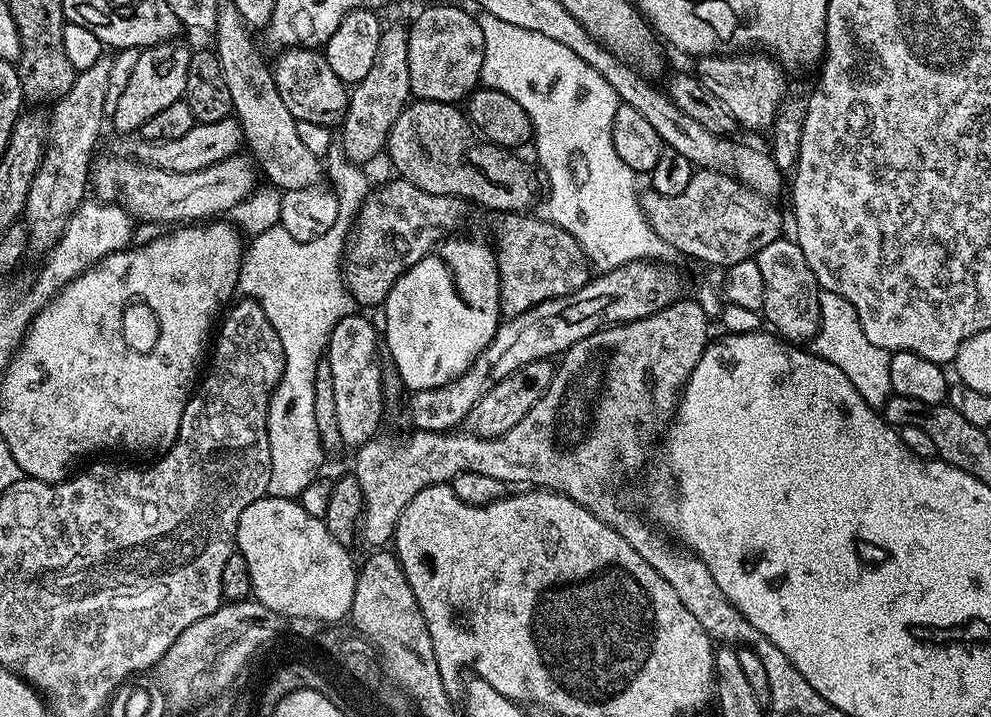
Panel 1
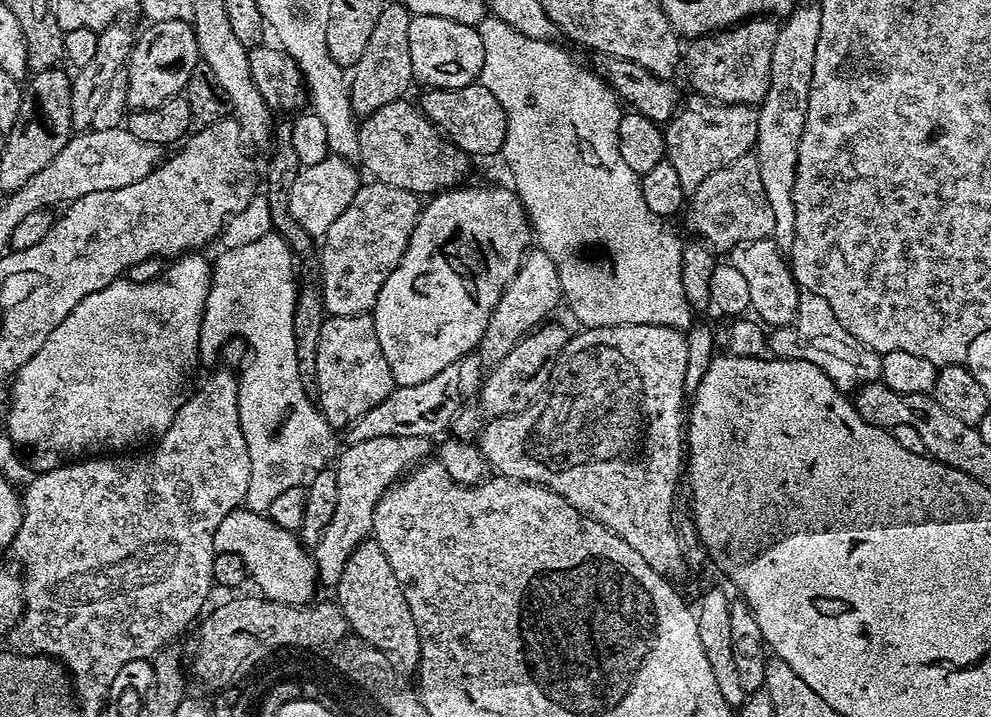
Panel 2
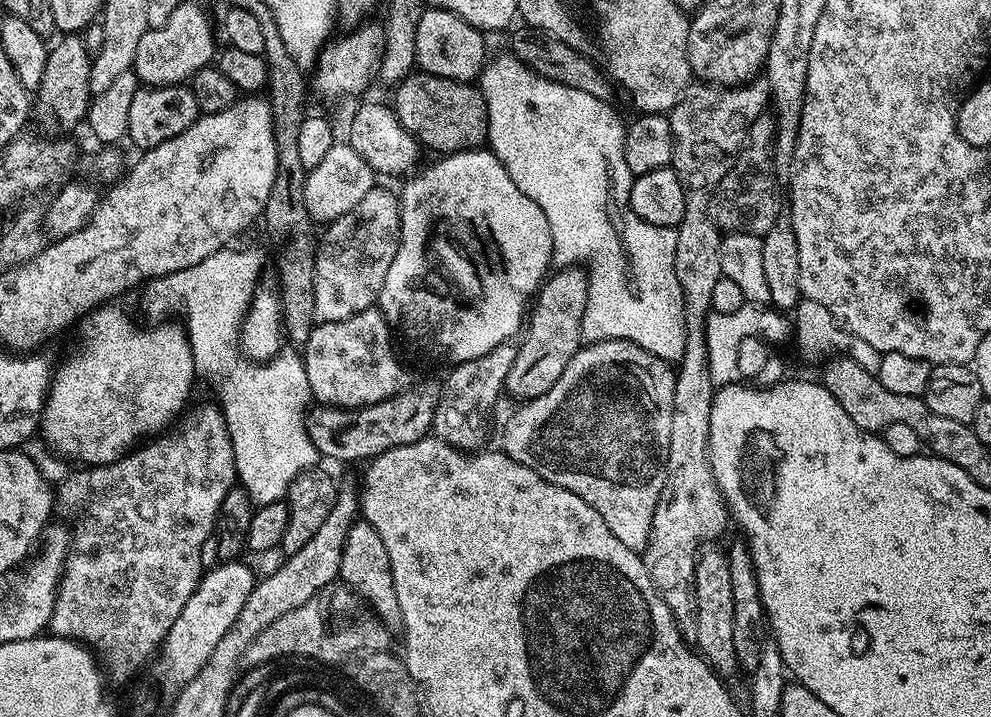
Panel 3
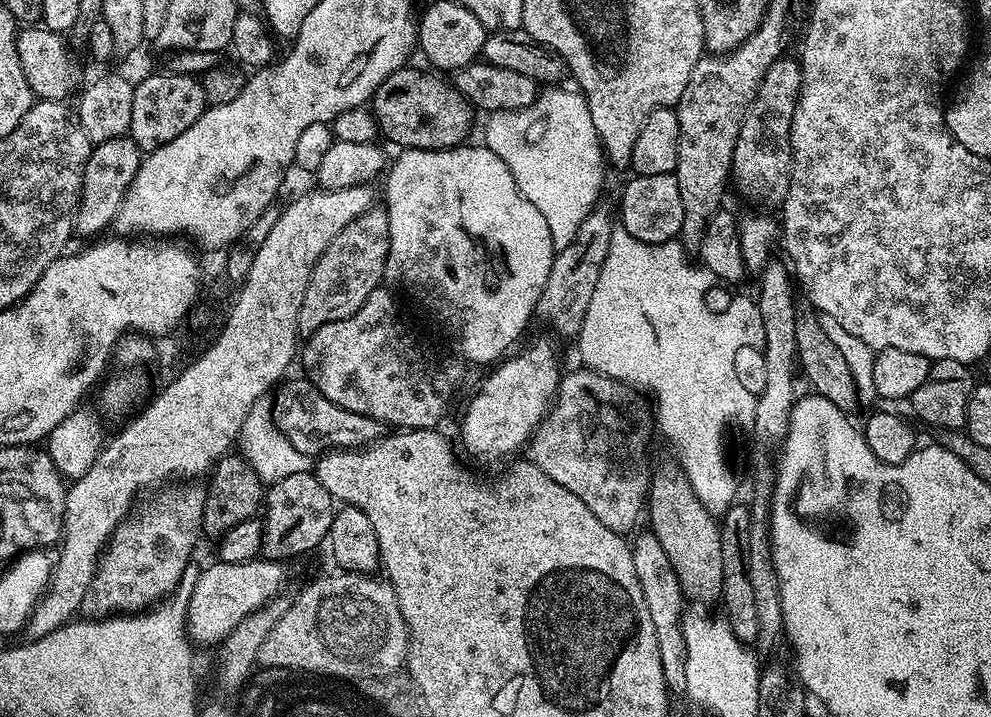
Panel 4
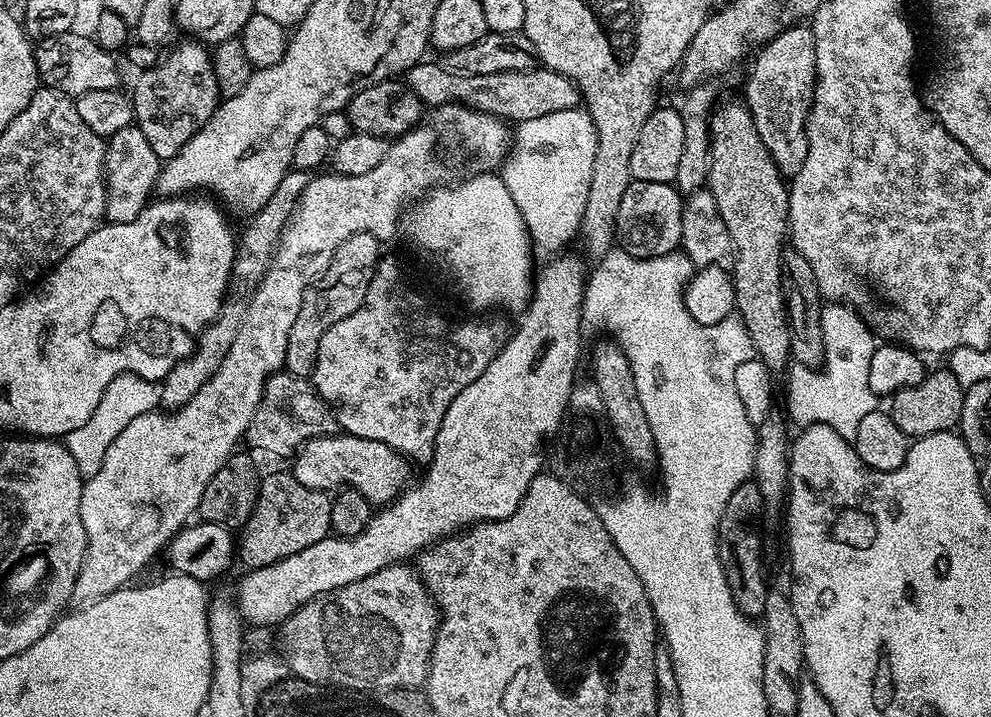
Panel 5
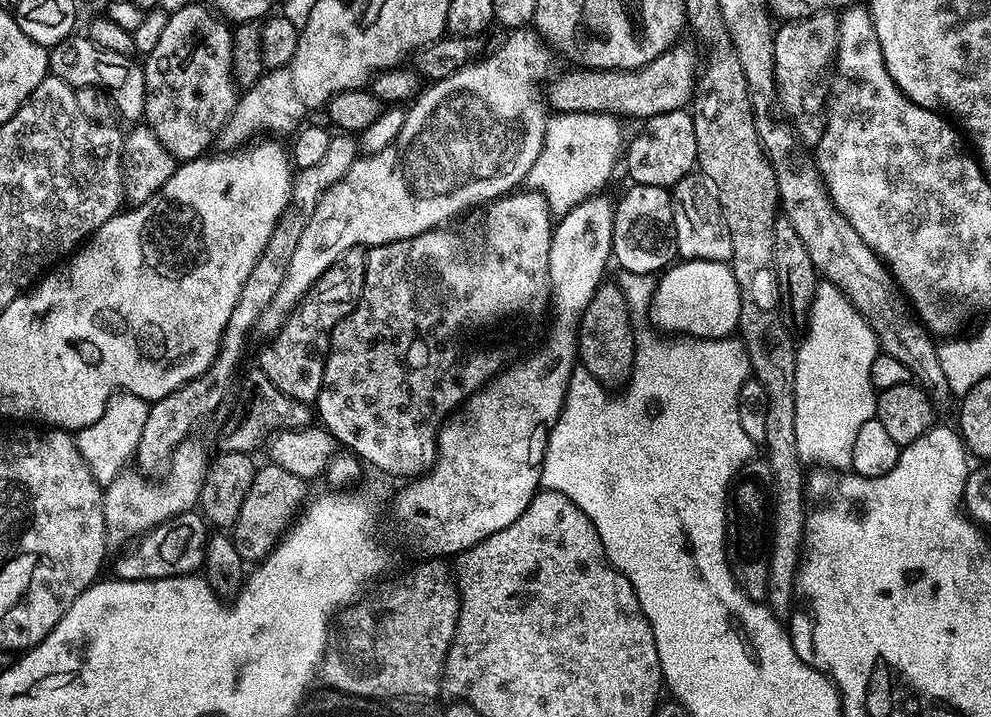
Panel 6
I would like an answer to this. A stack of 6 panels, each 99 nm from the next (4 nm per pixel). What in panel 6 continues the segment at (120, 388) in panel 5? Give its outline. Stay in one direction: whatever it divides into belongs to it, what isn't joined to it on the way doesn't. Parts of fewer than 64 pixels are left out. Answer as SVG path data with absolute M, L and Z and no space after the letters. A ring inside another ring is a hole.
M121 391L108 400L98 421L81 428L75 435L79 453L86 459L91 473L102 488L111 485L135 457L149 410L149 401Z

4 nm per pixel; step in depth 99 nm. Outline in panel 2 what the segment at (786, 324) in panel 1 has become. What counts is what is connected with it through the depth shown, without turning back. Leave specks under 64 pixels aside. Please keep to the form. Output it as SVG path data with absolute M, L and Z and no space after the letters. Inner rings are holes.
M771 238L748 240L745 244L730 249L730 263L741 271L749 286L751 311L765 325L772 328L780 328L783 324L795 321L798 302L802 295L802 289L792 272L791 263L786 259L785 253L783 256L780 252L783 252L781 245Z

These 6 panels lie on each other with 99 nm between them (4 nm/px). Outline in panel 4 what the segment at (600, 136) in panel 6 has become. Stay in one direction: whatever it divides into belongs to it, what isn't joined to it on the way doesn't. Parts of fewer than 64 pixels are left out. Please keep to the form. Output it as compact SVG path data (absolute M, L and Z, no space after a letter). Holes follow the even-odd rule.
M552 86L541 91L535 102L509 112L494 112L487 117L483 143L514 174L518 190L538 206L546 226L550 226L553 249L570 246L578 226L597 207L604 188L606 157L590 118L588 103L571 87Z

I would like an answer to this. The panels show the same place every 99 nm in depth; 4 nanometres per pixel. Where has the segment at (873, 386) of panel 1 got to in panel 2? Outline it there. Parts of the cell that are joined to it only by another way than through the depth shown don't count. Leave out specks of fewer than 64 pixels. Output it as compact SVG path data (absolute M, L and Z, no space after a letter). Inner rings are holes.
M804 292L798 302L795 321L772 328L768 338L771 355L785 360L814 362L842 390L855 390L862 384L880 380L881 353L873 352L842 326L826 298ZM849 388L849 389L848 389Z

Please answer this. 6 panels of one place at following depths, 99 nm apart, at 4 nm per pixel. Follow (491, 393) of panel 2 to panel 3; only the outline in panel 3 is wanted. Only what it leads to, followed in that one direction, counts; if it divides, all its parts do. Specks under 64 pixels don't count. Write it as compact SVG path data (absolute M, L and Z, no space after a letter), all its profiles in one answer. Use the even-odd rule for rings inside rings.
M580 266L561 267L540 285L526 316L524 341L516 348L514 366L510 366L504 382L503 391L512 395L516 402L538 398L546 394L546 390L550 390L554 382L558 382L558 374L566 370L566 362L574 358L574 354L582 346L580 319L587 297L588 273Z

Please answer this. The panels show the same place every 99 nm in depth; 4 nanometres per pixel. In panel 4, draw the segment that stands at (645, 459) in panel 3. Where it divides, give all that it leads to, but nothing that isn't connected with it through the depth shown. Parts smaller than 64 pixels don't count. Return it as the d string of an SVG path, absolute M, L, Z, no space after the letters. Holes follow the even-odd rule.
M583 366L577 368L577 372L572 372L569 376L567 373L561 379L560 391L556 393L555 401L552 407L548 409L548 415L545 416L540 427L536 429L526 449L527 459L531 463L536 464L538 470L542 470L542 474L554 478L554 482L558 482L558 486L566 486L566 490L570 490L570 494L578 494L578 498L582 498L582 502L586 502L586 506L590 506L590 510L594 510L594 518L598 518L598 522L602 522L602 526L606 526L610 530L621 534L628 534L628 531L635 526L636 519L642 516L642 513L645 511L648 487L652 485L652 469L650 467L650 459L648 460L648 439L652 436L652 428L654 432L654 424L650 419L649 409L647 412L644 409L643 402L636 397L638 395L636 388L612 379L611 375L593 372L592 369Z

